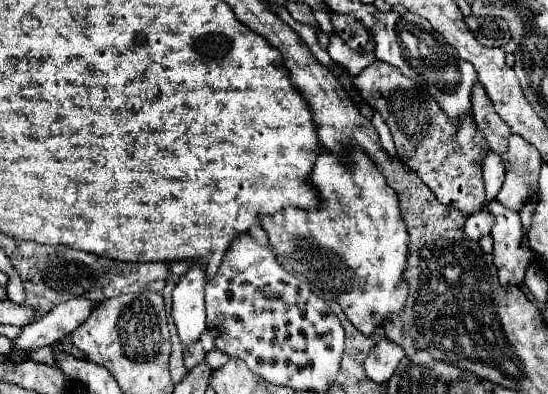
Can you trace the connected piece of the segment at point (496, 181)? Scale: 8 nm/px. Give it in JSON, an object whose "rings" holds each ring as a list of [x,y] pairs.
{"rings":[[[490,151],[482,163],[482,173],[484,173],[484,187],[486,193],[485,206],[494,199],[500,187],[502,187],[502,181],[504,181],[504,163],[502,163],[502,157],[494,151]]]}

